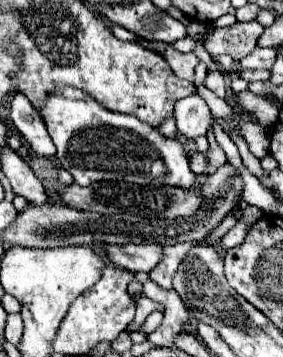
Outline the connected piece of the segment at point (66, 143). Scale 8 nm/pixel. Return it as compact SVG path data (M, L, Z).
M58 85L52 93L46 95L46 101L40 107L40 115L58 149L58 163L72 173L78 185L90 185L92 181L128 181L136 185L180 185L184 189L190 189L196 183L196 175L190 171L188 163L188 149L178 137L164 137L156 127L142 123L134 115L116 113L110 109L106 111L104 105L100 105L78 87Z

